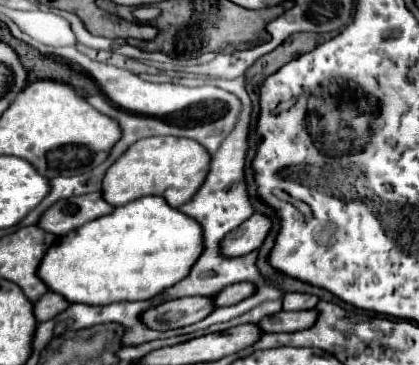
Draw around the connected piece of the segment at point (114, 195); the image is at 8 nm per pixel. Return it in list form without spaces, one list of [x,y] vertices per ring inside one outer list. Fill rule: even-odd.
[[[181,137],[141,139],[135,145],[131,145],[107,169],[107,175],[103,179],[103,197],[107,199],[107,203],[121,207],[139,197],[159,195],[171,207],[181,207],[183,203],[195,197],[195,191],[199,191],[203,179],[207,179],[209,161],[211,155],[207,153],[207,149],[195,143],[193,139],[181,139]]]

